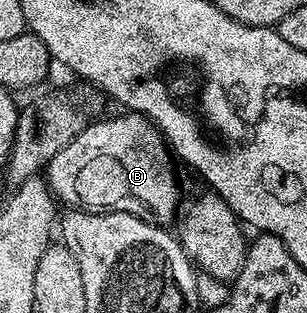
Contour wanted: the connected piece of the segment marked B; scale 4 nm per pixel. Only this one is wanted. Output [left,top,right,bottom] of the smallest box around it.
[45,111,179,227]

